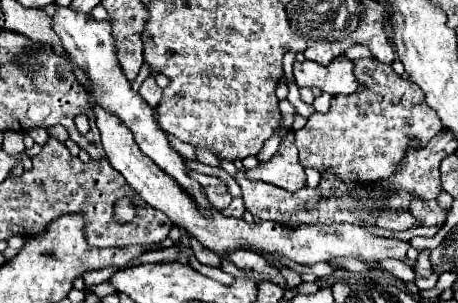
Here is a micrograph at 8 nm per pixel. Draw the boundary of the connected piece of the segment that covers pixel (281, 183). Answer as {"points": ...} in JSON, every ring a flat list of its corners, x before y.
{"points":[[288,133,280,141,278,153,272,159,260,163,256,169,250,169,248,177,270,183,274,187,282,187,290,193,304,187,306,175,304,175,304,167,298,161,298,149,294,145,294,133]]}

